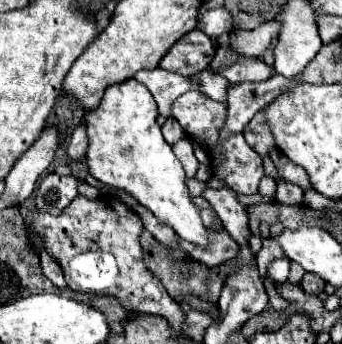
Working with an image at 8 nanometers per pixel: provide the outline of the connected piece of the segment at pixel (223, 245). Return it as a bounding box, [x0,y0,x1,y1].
[181,229,239,267]

